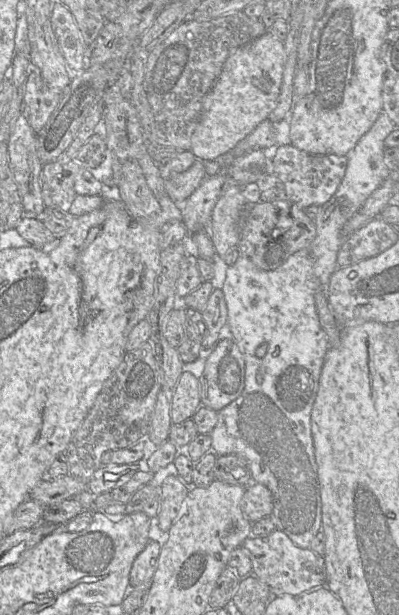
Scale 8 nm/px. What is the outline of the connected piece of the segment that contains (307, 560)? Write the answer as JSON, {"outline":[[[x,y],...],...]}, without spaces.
{"outline":[[[275,529],[267,536],[249,536],[241,547],[248,551],[252,574],[266,583],[272,596],[299,595],[315,587],[326,586],[326,568],[322,555],[310,548],[296,546],[282,531]]]}

